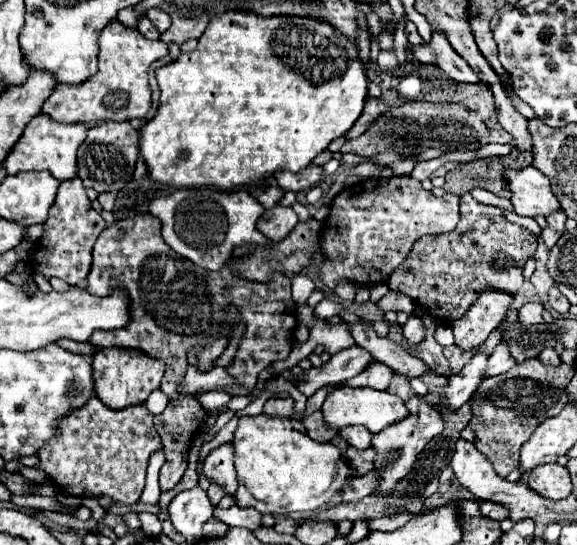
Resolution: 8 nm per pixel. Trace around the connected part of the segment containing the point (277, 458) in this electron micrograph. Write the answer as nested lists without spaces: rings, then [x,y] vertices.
[[[244,416],[240,418],[232,444],[240,482],[234,498],[242,508],[254,506],[262,514],[314,512],[328,504],[352,476],[352,468],[340,458],[334,444],[318,444],[310,436],[292,430],[290,418]]]

